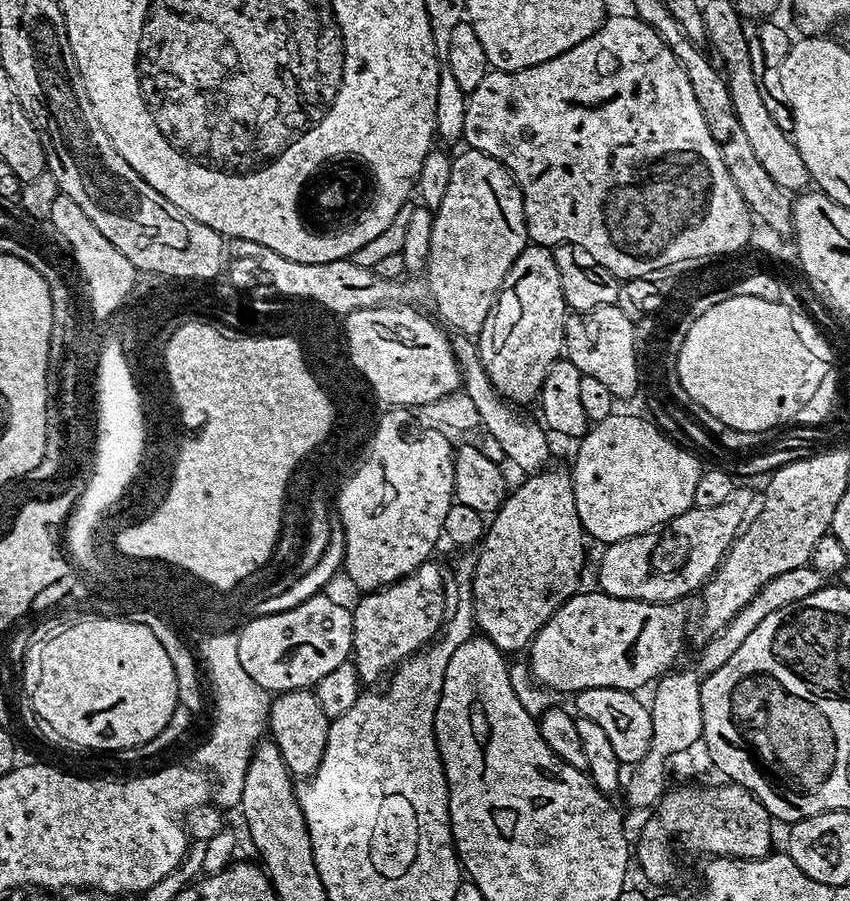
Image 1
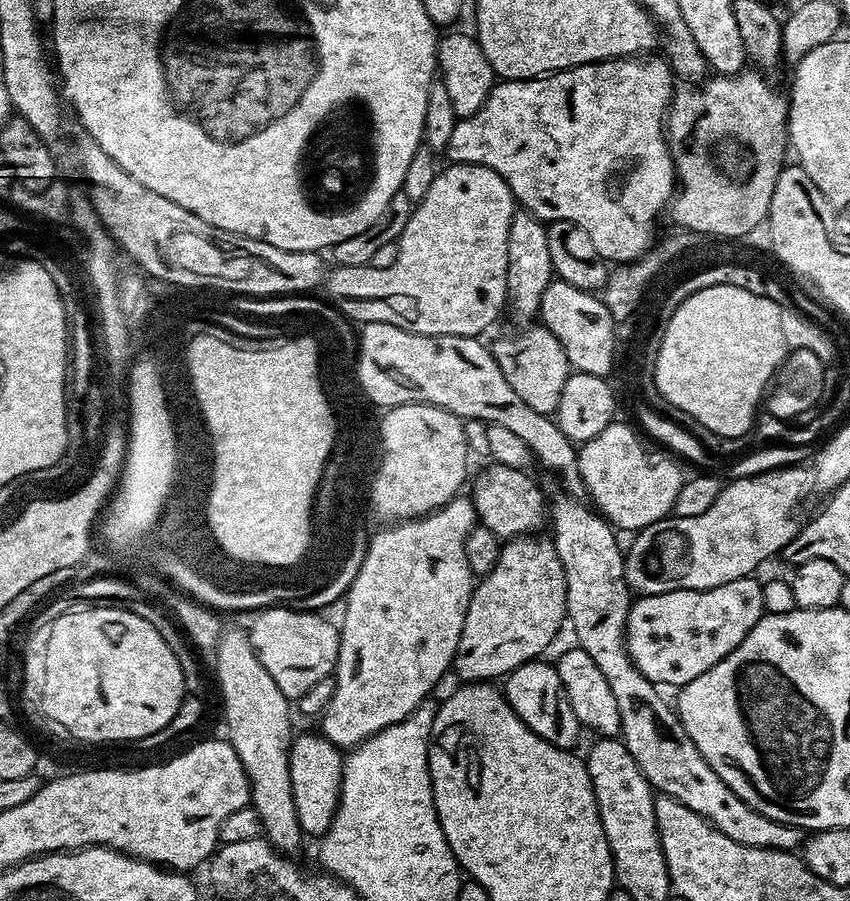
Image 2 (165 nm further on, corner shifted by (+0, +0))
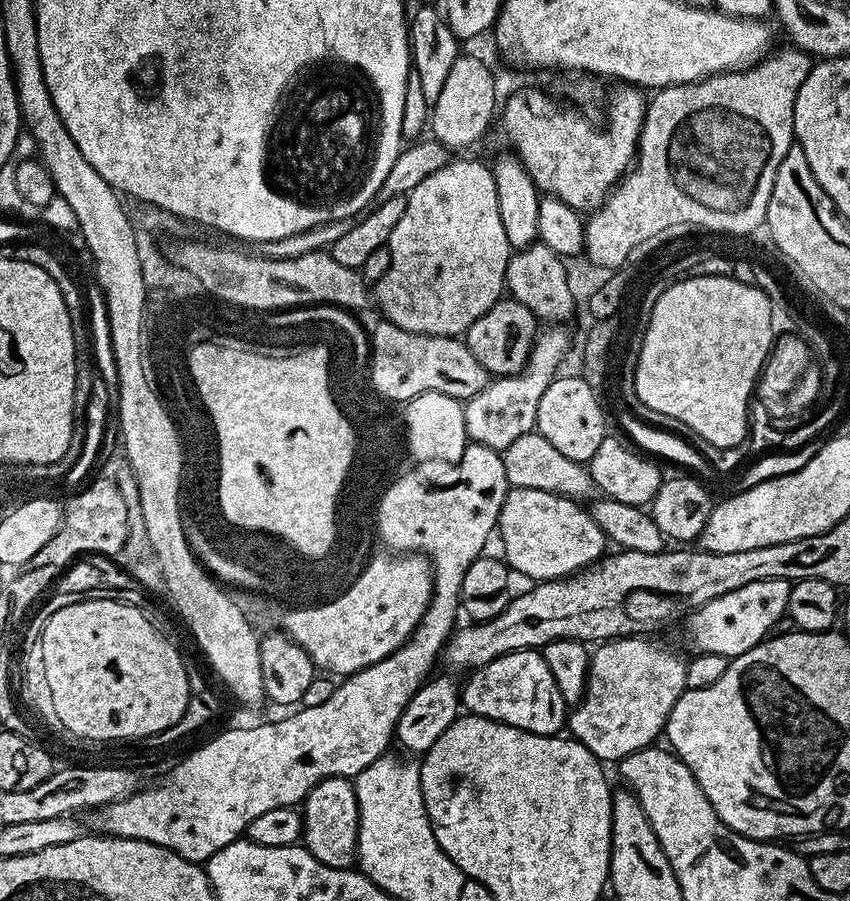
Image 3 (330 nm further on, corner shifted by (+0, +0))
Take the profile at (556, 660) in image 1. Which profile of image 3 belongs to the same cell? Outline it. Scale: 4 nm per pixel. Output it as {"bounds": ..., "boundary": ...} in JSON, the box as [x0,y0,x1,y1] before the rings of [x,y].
{"bounds":[686,580,792,658],"boundary":[[[786,580],[749,582],[739,590],[730,590],[730,594],[722,594],[722,598],[714,598],[700,608],[695,608],[686,616],[688,640],[693,650],[723,658],[746,654],[746,650],[758,646],[766,639],[780,619],[785,619],[791,589],[792,584]]]}

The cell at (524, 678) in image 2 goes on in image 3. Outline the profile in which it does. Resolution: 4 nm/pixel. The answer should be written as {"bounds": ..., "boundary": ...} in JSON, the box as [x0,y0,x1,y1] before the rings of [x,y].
{"bounds":[462,648,566,736],"boundary":[[[527,648],[499,656],[494,658],[494,662],[475,669],[469,676],[472,677],[462,684],[462,708],[465,713],[497,720],[539,736],[555,736],[565,731],[566,705],[562,694],[558,694],[558,682],[554,682],[554,674],[550,674],[550,666],[546,666],[539,651]]]}

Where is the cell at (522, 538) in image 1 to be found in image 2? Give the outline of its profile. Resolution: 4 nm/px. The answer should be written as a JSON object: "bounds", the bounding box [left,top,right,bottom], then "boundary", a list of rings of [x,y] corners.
{"bounds":[451,534,566,682],"boundary":[[[525,534],[509,539],[503,545],[498,554],[498,562],[494,562],[494,570],[490,570],[484,576],[479,577],[478,583],[473,587],[470,606],[466,610],[466,622],[462,626],[462,638],[458,638],[458,650],[456,657],[452,659],[451,671],[457,672],[464,682],[496,682],[501,678],[507,677],[518,666],[528,664],[531,660],[543,657],[544,651],[552,644],[552,639],[560,632],[560,627],[565,627],[566,617],[566,574],[562,570],[562,562],[556,553],[556,547],[552,545],[551,539],[540,537],[540,534]]]}

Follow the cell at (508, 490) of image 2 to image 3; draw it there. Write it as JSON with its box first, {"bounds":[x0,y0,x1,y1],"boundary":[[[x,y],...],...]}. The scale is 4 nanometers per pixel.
{"bounds":[498,487,606,581],"boundary":[[[509,487],[502,502],[498,540],[504,543],[503,559],[513,573],[529,576],[529,581],[562,580],[599,561],[605,555],[606,541],[598,522],[594,522],[591,511],[583,503],[559,496],[546,490]]]}

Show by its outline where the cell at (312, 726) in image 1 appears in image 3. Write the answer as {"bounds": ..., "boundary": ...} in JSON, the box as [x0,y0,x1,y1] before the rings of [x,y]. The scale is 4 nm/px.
{"bounds":[302,777,358,868],"boundary":[[[349,777],[326,778],[310,790],[302,805],[304,830],[303,847],[307,848],[318,862],[335,868],[351,868],[357,863],[356,843],[358,842],[358,798],[356,785]]]}

